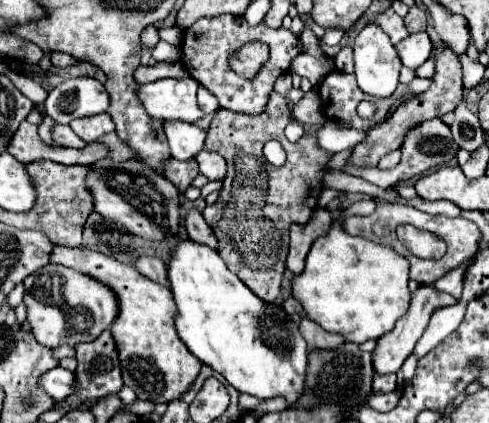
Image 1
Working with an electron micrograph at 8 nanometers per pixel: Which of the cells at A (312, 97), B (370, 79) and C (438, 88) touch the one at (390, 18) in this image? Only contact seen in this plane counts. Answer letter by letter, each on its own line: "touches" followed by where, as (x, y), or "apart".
A: apart
B: touches (384, 31)
C: apart

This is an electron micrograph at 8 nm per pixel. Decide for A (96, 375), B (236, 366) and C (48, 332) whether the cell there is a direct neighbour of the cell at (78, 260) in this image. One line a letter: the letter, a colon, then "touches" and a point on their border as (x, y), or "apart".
A: touches (118, 355)
B: touches (177, 331)
C: touches (98, 281)

